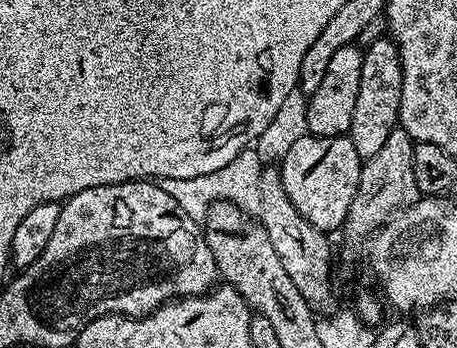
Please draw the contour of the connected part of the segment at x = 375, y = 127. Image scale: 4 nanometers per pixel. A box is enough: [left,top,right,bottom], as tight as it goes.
[348,38,403,161]

